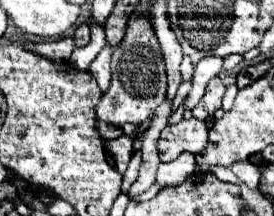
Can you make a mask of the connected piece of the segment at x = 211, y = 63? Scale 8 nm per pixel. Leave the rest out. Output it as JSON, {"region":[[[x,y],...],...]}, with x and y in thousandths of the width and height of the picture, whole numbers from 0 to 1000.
{"region":[[[745,264],[715,319],[708,319],[708,356],[701,356],[701,412],[672,468],[672,505],[708,505],[715,477],[730,477],[745,412],[759,394],[759,375],[774,356],[788,356],[810,329],[810,273],[803,264]]]}

